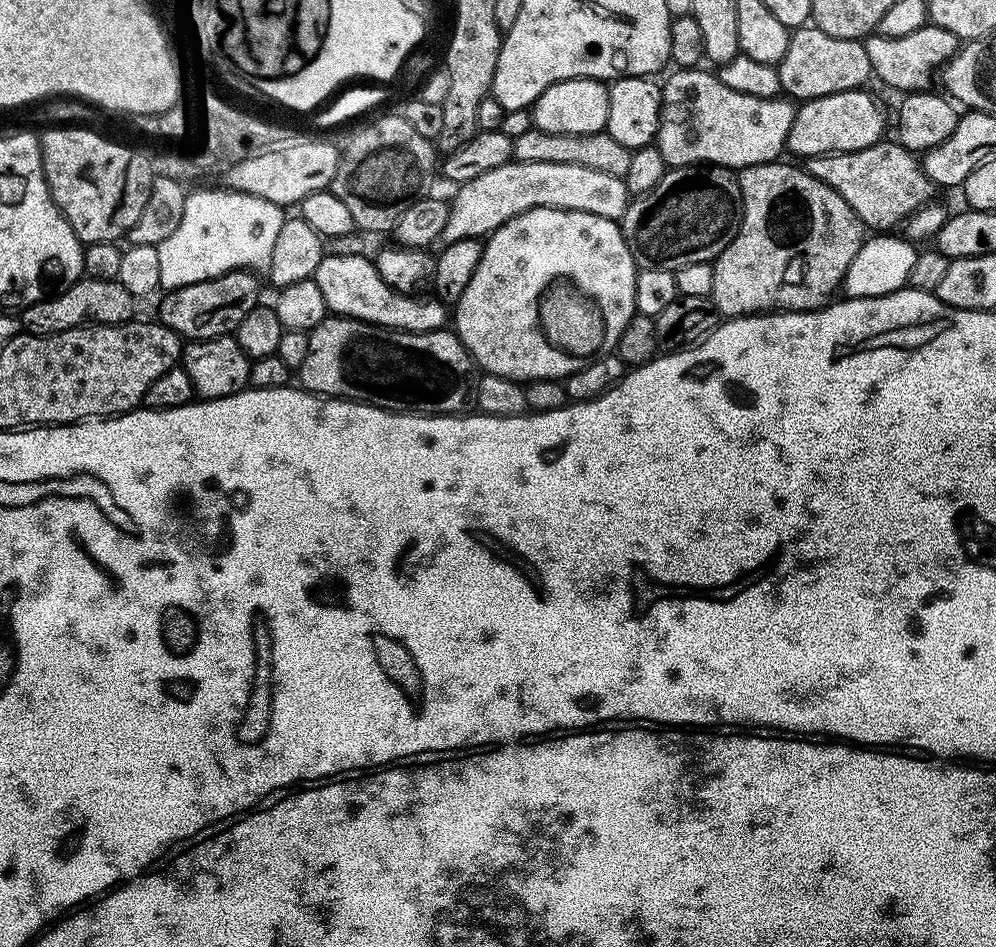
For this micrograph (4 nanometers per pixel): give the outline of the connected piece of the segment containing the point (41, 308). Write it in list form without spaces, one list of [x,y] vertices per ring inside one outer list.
[[[81,278],[69,288],[57,291],[23,309],[18,324],[27,335],[49,336],[62,330],[83,328],[86,324],[127,324],[137,319],[137,297],[126,290],[119,280],[89,280]]]

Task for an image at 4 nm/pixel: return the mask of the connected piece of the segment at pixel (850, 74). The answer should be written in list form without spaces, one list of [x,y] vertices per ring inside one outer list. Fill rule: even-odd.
[[[801,26],[789,35],[786,54],[780,59],[776,73],[780,90],[796,102],[826,98],[826,94],[842,94],[846,90],[863,89],[872,76],[872,56],[864,40],[834,38],[815,26]]]

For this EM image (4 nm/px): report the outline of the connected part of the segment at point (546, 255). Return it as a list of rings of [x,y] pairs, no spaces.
[[[531,208],[526,210],[526,214],[510,218],[510,222],[498,226],[498,230],[487,237],[482,262],[478,262],[474,278],[470,278],[466,290],[462,290],[454,302],[455,334],[466,346],[473,361],[479,367],[481,364],[489,376],[521,382],[563,381],[594,362],[598,352],[592,348],[563,352],[548,341],[548,336],[552,336],[556,344],[568,344],[572,336],[576,340],[592,336],[594,343],[605,344],[608,350],[615,349],[622,330],[626,330],[626,322],[630,322],[636,312],[634,286],[637,271],[617,221],[578,210]]]

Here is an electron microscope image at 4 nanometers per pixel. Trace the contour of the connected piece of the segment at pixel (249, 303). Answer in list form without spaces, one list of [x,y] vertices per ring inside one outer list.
[[[237,270],[215,276],[190,286],[174,288],[163,293],[160,300],[159,323],[174,330],[185,341],[209,340],[235,333],[238,322],[261,303],[260,280],[255,271]]]

